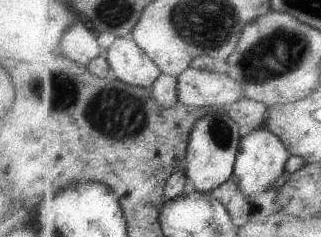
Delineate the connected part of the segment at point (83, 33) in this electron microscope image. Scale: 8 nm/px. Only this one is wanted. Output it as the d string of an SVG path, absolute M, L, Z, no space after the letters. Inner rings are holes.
M76 21L76 25L64 33L62 39L62 49L70 59L76 59L76 63L88 65L92 59L98 57L104 49L98 43L98 37L86 21ZM90 27L90 29L86 29Z

